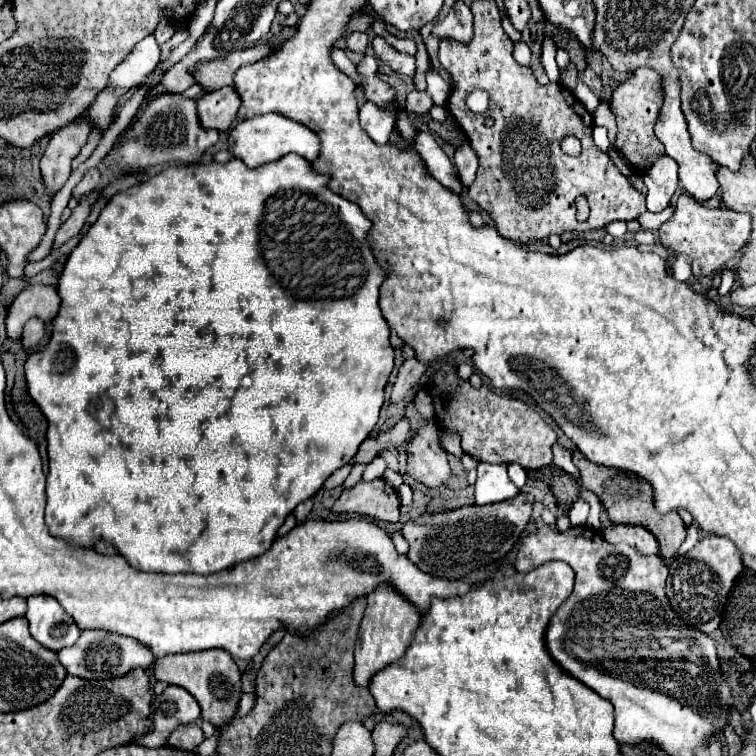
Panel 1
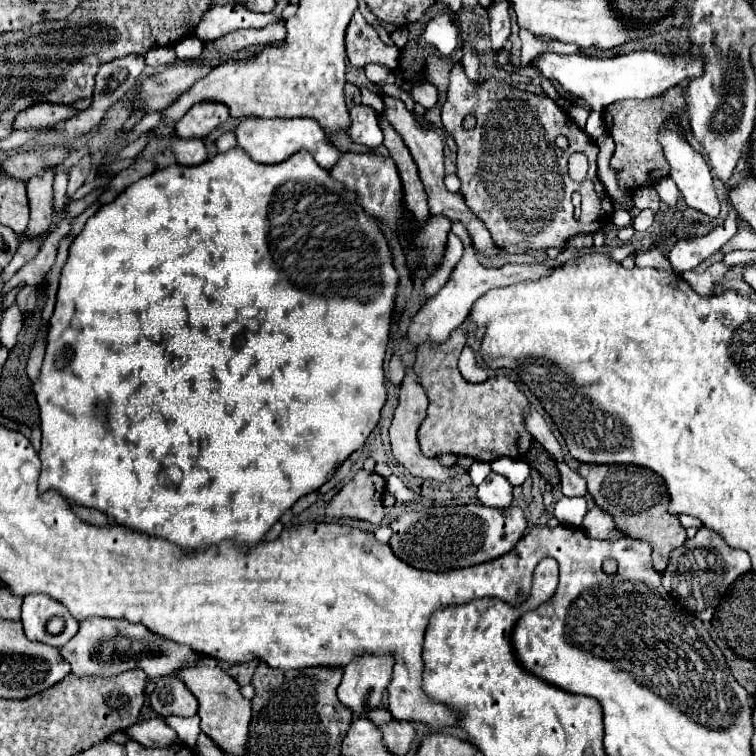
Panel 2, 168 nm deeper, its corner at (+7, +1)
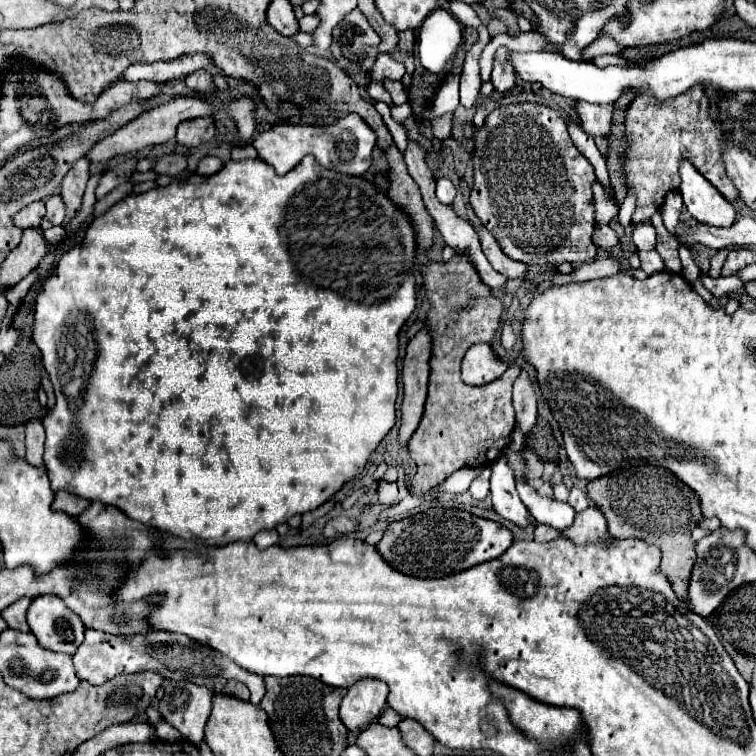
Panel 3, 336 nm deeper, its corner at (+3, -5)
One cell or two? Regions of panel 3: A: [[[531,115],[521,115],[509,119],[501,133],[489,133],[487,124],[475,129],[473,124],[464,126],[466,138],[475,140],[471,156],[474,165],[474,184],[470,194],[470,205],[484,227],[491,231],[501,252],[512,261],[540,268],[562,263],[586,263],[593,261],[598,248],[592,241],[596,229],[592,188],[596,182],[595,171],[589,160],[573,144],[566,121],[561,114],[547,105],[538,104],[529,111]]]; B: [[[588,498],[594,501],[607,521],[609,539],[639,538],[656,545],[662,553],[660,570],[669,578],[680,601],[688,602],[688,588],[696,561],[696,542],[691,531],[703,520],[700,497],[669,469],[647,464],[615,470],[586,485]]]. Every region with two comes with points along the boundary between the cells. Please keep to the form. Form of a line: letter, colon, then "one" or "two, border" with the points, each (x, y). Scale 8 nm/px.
A: one
B: one

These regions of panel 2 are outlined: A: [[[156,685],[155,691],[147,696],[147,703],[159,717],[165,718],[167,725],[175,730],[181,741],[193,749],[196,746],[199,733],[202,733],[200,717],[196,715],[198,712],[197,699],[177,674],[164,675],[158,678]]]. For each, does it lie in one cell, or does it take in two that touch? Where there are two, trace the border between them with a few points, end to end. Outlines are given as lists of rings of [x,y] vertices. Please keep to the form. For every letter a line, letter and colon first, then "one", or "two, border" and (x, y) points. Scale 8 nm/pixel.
A: two, border (195, 715), (185, 717), (171, 715), (165, 718)

